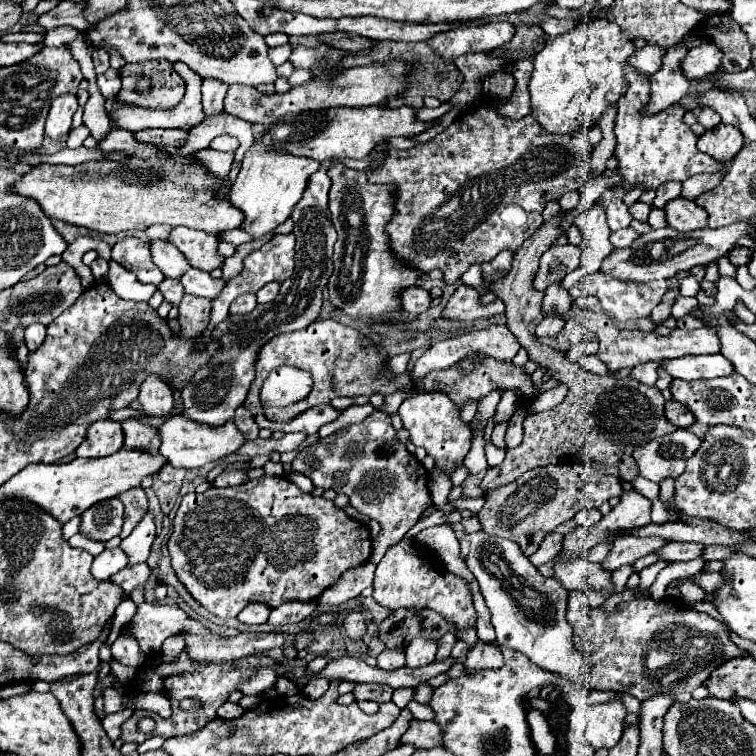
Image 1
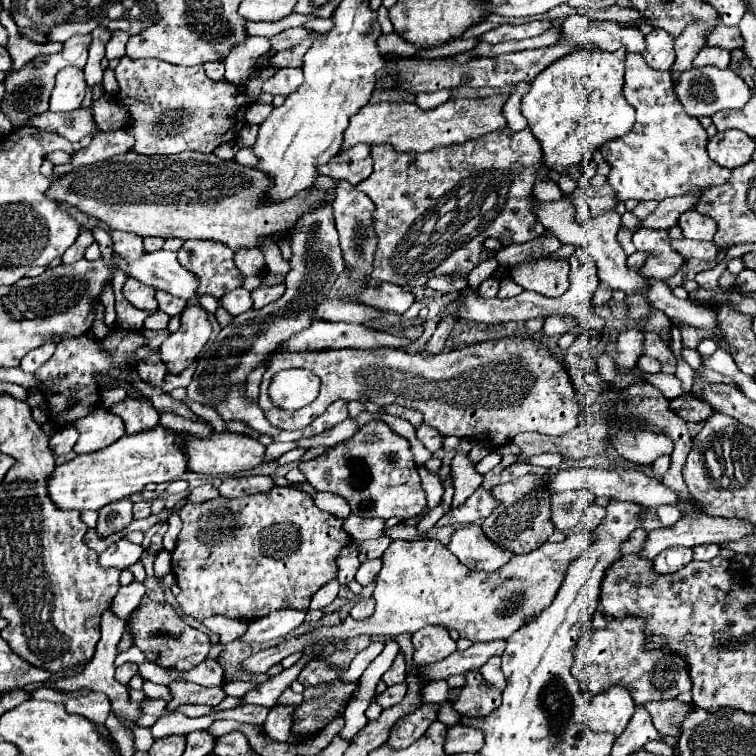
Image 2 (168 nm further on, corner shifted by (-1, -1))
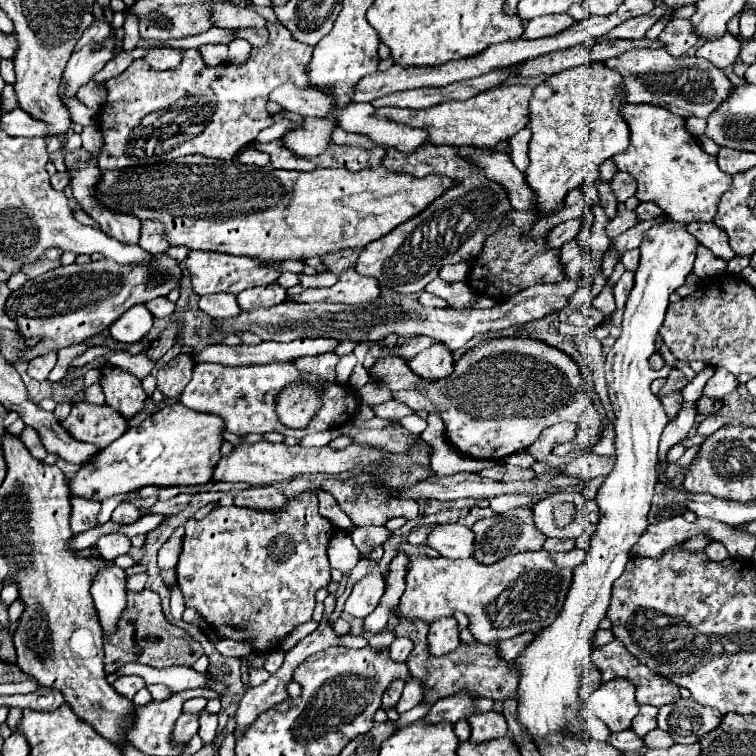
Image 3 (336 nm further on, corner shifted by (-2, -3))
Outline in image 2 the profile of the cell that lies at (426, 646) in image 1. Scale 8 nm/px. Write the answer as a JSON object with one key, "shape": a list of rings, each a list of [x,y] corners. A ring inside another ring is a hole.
{"shape":[[[428,625],[414,633],[414,663],[424,667],[434,661],[440,661],[456,651],[456,641],[448,635],[448,629],[442,625]]]}

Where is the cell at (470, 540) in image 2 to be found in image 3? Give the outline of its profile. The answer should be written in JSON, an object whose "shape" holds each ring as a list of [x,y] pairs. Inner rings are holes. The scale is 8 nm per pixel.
{"shape":[[[459,523],[439,525],[427,539],[427,545],[437,549],[447,559],[467,559],[473,557],[475,535],[469,527]]]}

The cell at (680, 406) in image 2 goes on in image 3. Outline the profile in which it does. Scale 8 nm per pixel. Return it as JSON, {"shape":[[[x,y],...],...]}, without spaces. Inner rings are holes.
{"shape":[[[701,397],[697,401],[697,413],[699,415],[713,415],[721,409],[721,399],[711,399],[711,397]]]}

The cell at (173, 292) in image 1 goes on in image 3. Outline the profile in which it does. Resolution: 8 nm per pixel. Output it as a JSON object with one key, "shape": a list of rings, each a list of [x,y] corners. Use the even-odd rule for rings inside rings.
{"shape":[[[157,297],[157,299],[151,299],[147,303],[147,309],[155,315],[155,317],[169,317],[175,313],[175,303],[171,303],[167,297]]]}

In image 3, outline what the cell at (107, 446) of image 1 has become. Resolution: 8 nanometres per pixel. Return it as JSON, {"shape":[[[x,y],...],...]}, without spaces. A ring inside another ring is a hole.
{"shape":[[[75,403],[69,417],[61,425],[77,439],[105,449],[127,431],[127,419],[107,405]]]}

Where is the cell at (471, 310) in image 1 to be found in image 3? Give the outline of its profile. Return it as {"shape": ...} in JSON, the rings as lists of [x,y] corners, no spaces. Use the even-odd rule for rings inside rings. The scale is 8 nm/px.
{"shape":[[[433,343],[427,351],[421,351],[409,361],[409,367],[423,379],[441,379],[447,377],[453,371],[455,359],[443,343]]]}

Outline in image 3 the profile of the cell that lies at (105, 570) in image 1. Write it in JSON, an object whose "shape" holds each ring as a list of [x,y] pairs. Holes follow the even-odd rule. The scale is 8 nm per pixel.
{"shape":[[[105,535],[97,541],[99,555],[107,561],[115,561],[121,555],[127,555],[131,549],[131,541],[125,535]]]}

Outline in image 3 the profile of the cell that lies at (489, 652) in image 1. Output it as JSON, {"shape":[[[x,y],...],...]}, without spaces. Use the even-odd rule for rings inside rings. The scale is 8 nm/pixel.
{"shape":[[[497,711],[475,713],[467,721],[471,725],[471,737],[469,737],[471,743],[481,743],[481,741],[489,741],[495,737],[507,735],[507,721],[503,713],[497,713]]]}

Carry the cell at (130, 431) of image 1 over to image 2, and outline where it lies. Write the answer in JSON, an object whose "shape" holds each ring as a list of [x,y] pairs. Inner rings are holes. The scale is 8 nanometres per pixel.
{"shape":[[[128,393],[122,403],[112,405],[110,411],[116,413],[118,417],[122,417],[122,421],[126,425],[126,433],[138,433],[138,431],[150,429],[150,427],[158,425],[158,421],[160,421],[160,415],[152,407],[152,403],[142,401],[138,397],[134,397],[132,393]]]}

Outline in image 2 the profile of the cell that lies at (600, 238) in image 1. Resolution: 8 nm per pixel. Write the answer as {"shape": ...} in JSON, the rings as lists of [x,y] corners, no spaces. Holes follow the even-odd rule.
{"shape":[[[626,57],[624,97],[636,109],[634,129],[600,149],[610,165],[608,183],[616,189],[618,201],[632,199],[634,195],[640,195],[640,201],[662,201],[666,197],[698,193],[730,179],[730,169],[722,169],[708,157],[704,127],[678,105],[668,71],[650,69],[642,57]]]}

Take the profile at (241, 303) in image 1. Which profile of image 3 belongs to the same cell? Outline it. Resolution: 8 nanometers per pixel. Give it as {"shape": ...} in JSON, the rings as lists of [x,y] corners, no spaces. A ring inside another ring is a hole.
{"shape":[[[215,293],[201,297],[199,309],[213,319],[233,319],[233,315],[239,315],[243,311],[237,303],[237,297],[231,293]]]}

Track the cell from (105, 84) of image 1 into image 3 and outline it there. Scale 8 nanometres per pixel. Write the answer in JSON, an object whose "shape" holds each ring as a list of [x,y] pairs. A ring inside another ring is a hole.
{"shape":[[[129,17],[129,19],[125,19],[125,39],[123,39],[123,51],[125,53],[131,53],[135,47],[137,47],[137,43],[139,43],[139,31],[137,31],[137,19],[135,17]]]}

